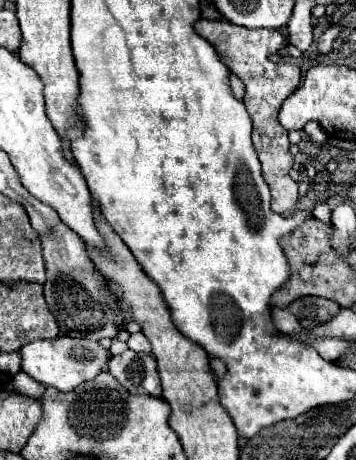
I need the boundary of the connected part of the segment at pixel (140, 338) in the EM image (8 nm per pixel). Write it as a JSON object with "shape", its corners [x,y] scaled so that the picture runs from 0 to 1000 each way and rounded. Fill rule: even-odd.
{"shape":[[[399,722],[371,726],[365,739],[360,739],[360,752],[365,752],[365,761],[376,761],[376,765],[416,765],[416,770],[427,774],[427,752],[421,752],[416,735],[410,735]]]}

